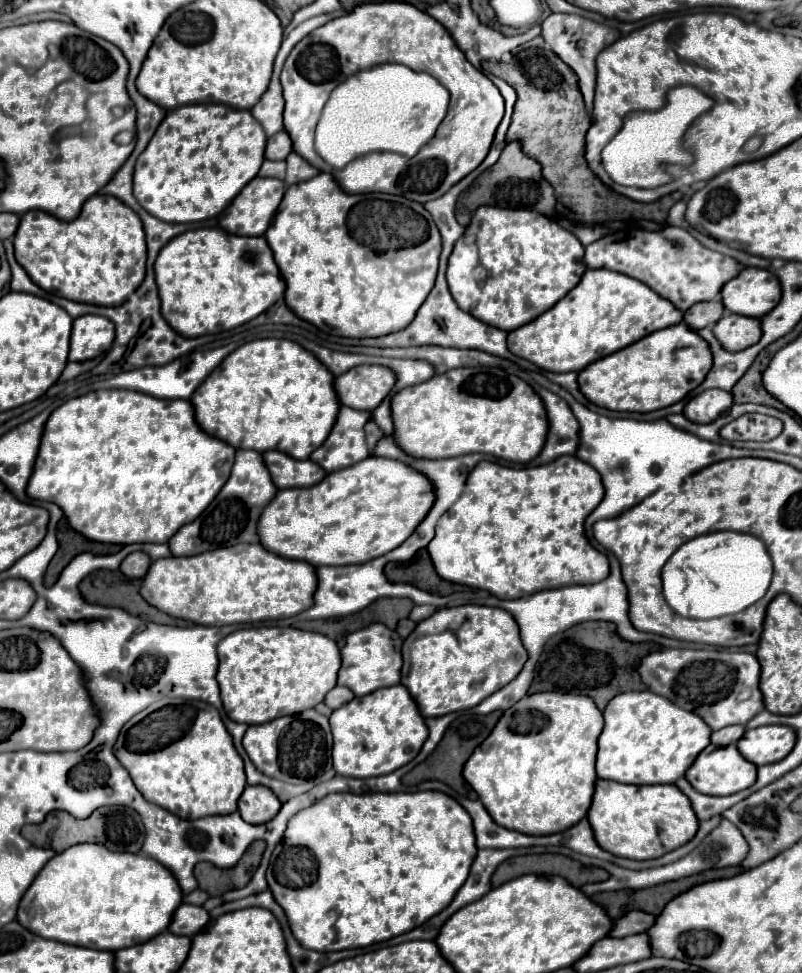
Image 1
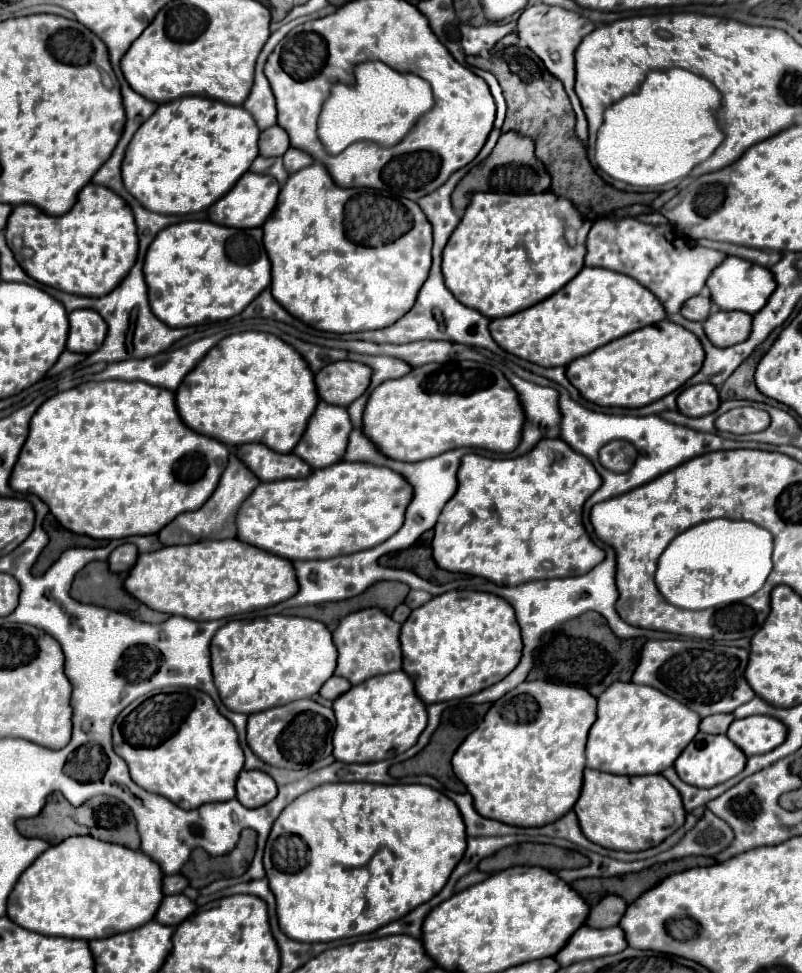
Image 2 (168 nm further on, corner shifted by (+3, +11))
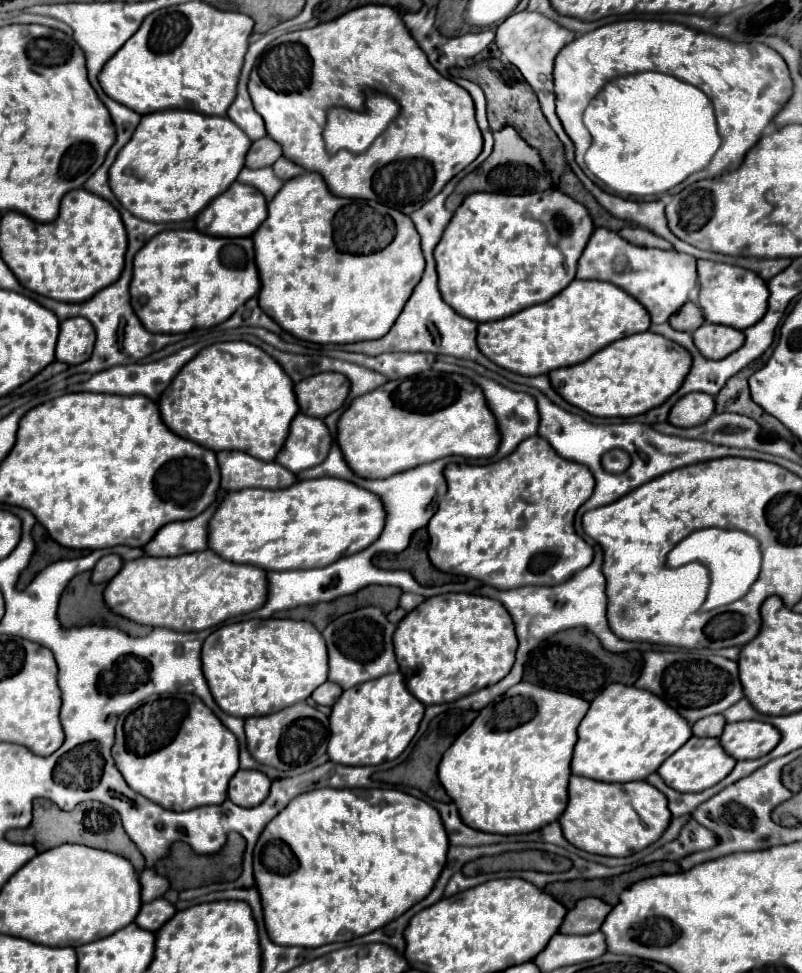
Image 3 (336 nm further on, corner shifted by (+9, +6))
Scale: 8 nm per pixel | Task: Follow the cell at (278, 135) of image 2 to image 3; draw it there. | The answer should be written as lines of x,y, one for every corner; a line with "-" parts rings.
262,137
262,139
252,143
252,147
250,147
248,155
246,155
246,167
250,167
250,169
270,167
280,157
282,157
280,145
274,139
270,139
270,137

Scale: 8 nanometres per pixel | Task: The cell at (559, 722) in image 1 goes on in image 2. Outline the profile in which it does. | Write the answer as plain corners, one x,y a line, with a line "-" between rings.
542,680
522,682
492,704
482,724
468,734
468,738
454,752
454,774
474,796
478,814
510,826
546,826
568,814
580,796
586,768
584,750
588,730
592,728
594,720
596,698
588,690

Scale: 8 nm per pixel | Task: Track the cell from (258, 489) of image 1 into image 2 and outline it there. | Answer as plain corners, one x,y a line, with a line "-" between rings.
234,446
230,448
230,460
228,466
220,478
218,488
214,490
214,494
210,496
210,500
206,500
206,504
198,510
194,510
192,514
180,514
176,516
166,528
162,528
160,542
164,546
174,546
174,544
194,544
198,540
224,540
224,538
236,538
236,512
240,510
242,502
248,498
248,494
258,486
258,476
254,476
252,472
246,472
246,468
242,468
242,460
238,460
238,456
234,456

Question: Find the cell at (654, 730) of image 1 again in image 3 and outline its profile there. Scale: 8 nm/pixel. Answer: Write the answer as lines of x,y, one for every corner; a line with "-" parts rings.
610,685
592,703
582,723
578,725
578,743
572,757
572,773
598,779
598,781
636,781
654,773
674,751
678,751
692,737
690,723
684,721
670,705
664,705
660,697
632,685

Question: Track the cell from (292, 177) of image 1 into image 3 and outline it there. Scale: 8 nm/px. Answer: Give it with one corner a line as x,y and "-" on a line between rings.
280,157
280,159
272,165
272,169
274,169
276,177
280,177
282,181
288,181
288,179
298,177
298,175
302,175
302,173
304,173
304,169
302,169
300,165
296,165
296,163
288,161
286,157

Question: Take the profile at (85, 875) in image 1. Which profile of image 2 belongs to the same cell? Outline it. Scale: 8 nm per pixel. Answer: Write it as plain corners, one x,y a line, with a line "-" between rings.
70,836
40,854
16,882
8,898
8,918
26,930
50,936
96,940
118,932
134,930
150,920
162,902
162,870
144,852
92,836

